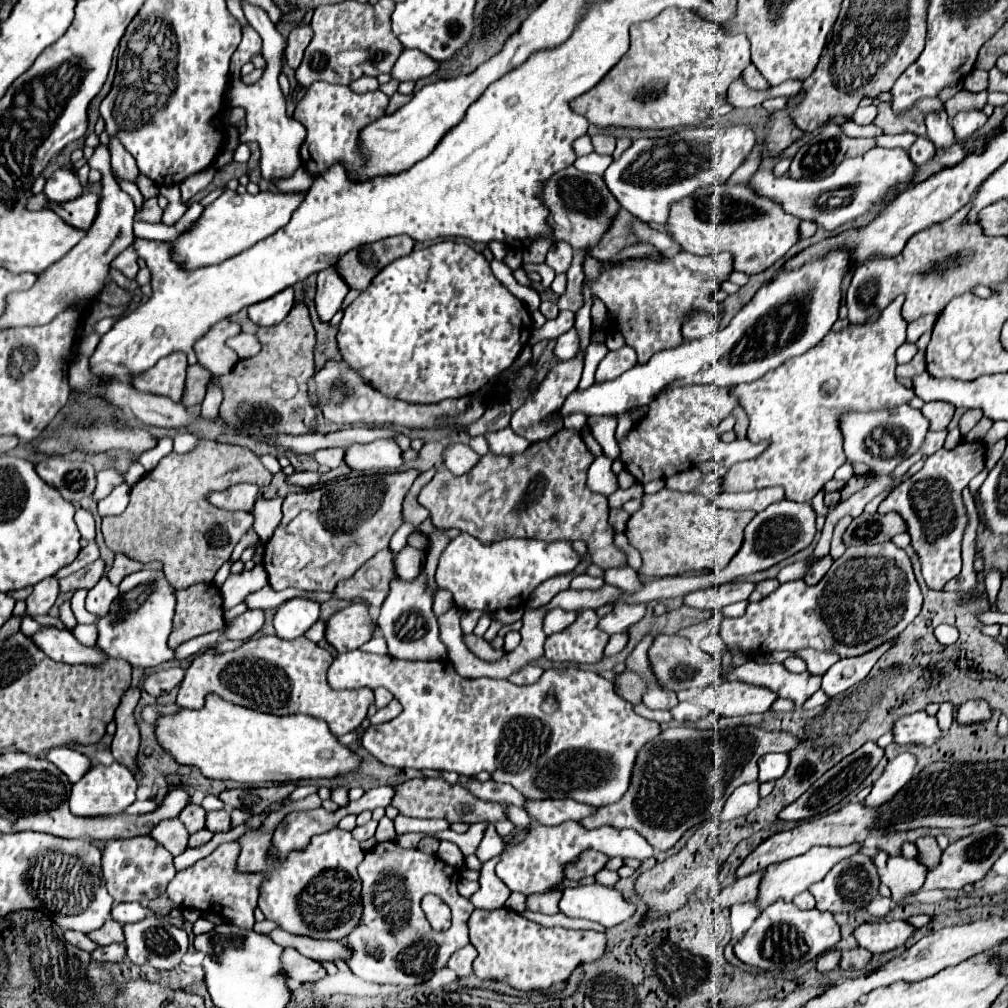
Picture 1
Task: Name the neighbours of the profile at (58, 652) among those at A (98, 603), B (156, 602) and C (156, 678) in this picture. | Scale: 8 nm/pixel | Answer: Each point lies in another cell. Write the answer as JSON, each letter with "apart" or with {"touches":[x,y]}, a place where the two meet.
{"A":"apart","B":{"touches":[101,650]},"C":"apart"}

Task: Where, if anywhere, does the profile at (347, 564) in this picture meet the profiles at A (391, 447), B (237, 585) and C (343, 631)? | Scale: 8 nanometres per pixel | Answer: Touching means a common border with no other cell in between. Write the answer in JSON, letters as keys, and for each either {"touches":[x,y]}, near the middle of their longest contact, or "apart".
{"A":{"touches":[379,473]},"B":{"touches":[265,571]},"C":"apart"}

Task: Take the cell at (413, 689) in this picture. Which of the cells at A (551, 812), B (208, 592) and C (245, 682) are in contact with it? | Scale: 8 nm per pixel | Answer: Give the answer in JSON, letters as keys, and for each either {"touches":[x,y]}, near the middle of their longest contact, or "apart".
{"A":{"touches":[562,798]},"B":"apart","C":{"touches":[344,688]}}

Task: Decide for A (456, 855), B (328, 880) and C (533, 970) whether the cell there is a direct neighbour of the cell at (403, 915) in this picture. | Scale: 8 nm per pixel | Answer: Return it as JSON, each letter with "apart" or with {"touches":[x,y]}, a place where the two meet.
{"A":{"touches":[450,865]},"B":{"touches":[360,897]},"C":{"touches":[467,926]}}

